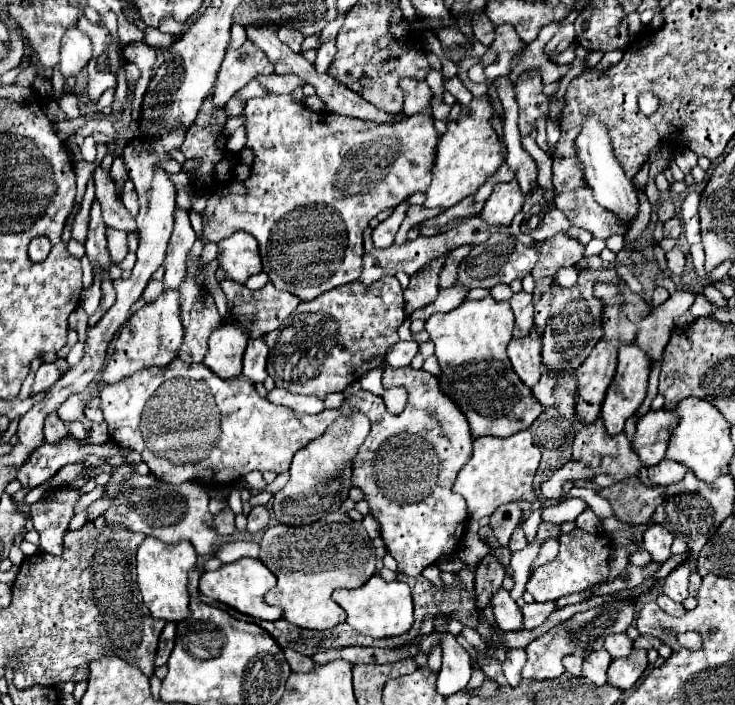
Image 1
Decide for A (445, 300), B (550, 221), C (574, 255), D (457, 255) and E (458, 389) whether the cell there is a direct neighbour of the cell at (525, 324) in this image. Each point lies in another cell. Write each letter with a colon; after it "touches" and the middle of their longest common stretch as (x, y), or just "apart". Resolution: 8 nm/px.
A: apart
B: apart
C: touches (534, 310)
D: apart
E: touches (514, 317)

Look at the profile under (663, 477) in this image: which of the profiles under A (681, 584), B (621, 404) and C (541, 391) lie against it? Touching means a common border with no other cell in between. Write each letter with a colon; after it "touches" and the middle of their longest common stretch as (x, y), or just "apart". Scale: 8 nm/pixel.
A: apart
B: apart
C: apart

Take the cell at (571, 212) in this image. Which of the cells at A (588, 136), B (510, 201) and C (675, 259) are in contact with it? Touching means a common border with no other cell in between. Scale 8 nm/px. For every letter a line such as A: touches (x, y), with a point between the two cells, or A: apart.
A: touches (604, 208)
B: apart
C: apart

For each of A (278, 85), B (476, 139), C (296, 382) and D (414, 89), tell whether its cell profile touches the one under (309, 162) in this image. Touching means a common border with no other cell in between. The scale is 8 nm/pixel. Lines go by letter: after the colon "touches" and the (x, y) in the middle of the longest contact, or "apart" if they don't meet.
A: touches (280, 93)
B: touches (433, 164)
C: touches (330, 290)
D: touches (418, 113)

